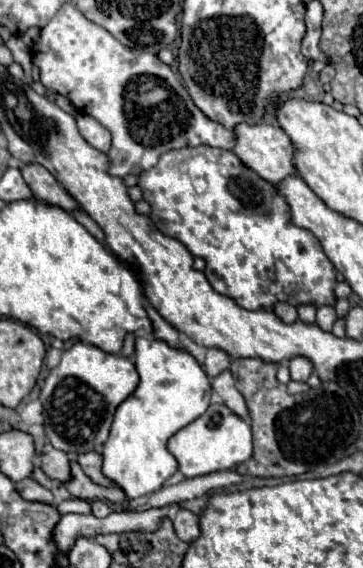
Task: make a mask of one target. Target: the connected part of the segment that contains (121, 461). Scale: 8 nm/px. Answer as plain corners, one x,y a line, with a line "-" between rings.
137,338
135,368
139,372
139,386
119,404
103,450
103,474
121,486
127,498
159,490
177,470
177,460
167,450
167,440
207,410
211,394
209,378
191,352
171,348
163,340

